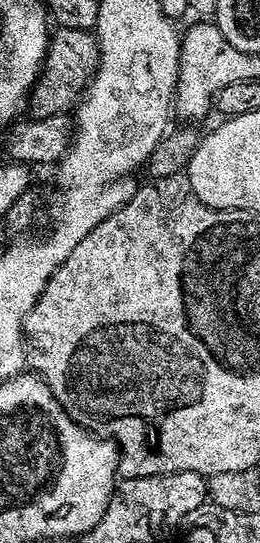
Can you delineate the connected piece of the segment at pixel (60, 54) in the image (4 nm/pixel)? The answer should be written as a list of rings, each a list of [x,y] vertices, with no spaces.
[[[56,27],[47,41],[47,57],[43,69],[29,93],[29,112],[32,117],[67,114],[79,103],[95,69],[99,67],[99,41],[94,31]]]

